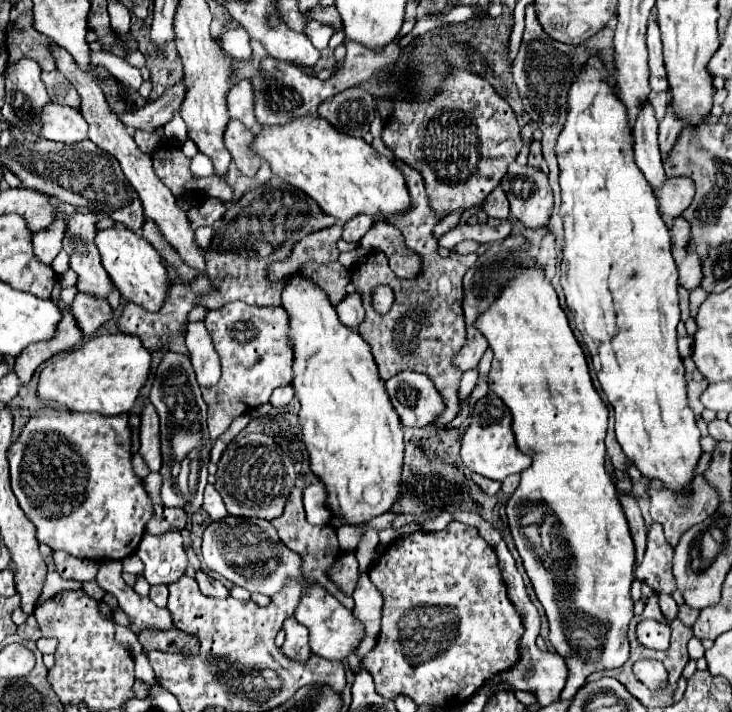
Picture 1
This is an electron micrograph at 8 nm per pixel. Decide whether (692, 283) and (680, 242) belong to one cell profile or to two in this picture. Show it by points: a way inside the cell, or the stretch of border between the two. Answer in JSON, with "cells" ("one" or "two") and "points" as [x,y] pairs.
{"cells":"two","points":[[676,263],[680,263],[681,261],[683,261],[683,259],[686,257],[686,252],[688,250]]}

